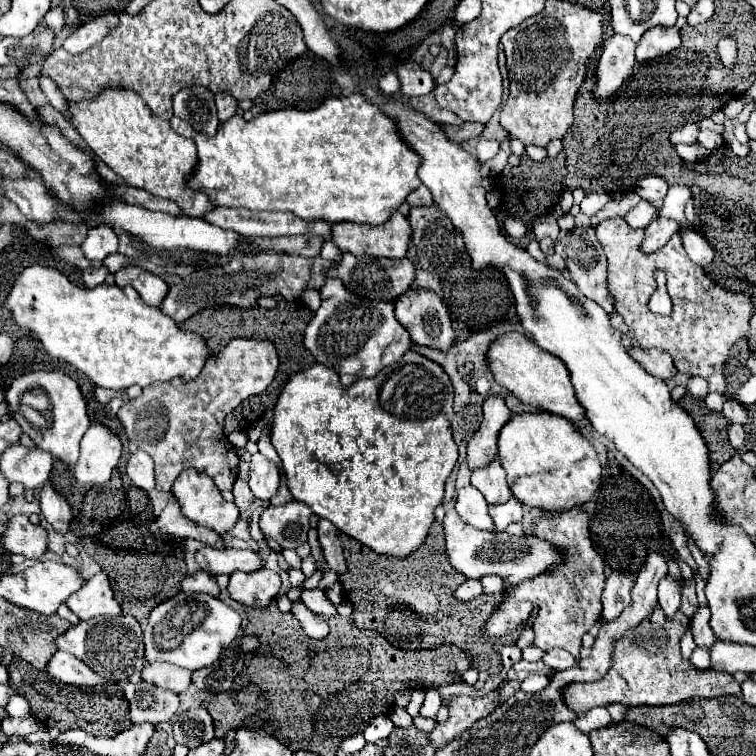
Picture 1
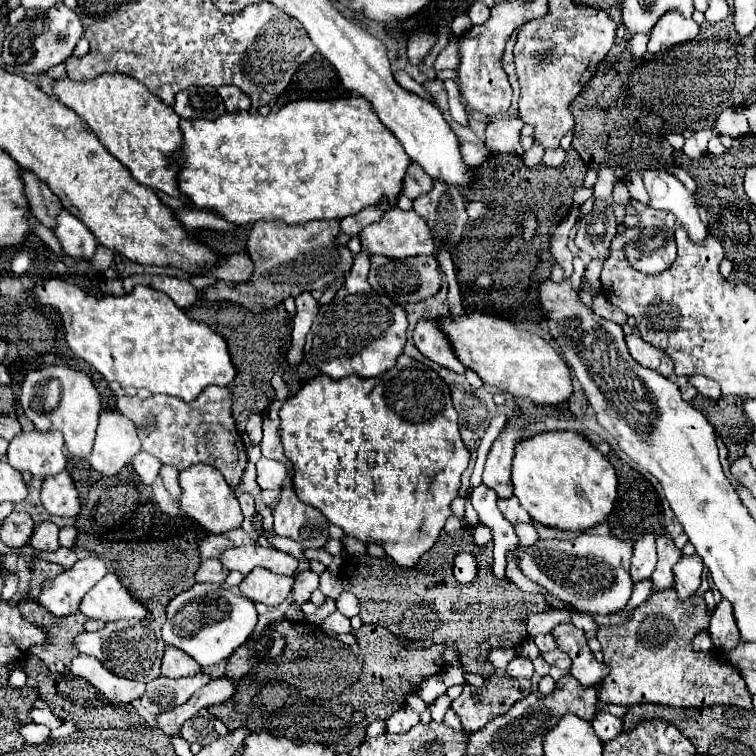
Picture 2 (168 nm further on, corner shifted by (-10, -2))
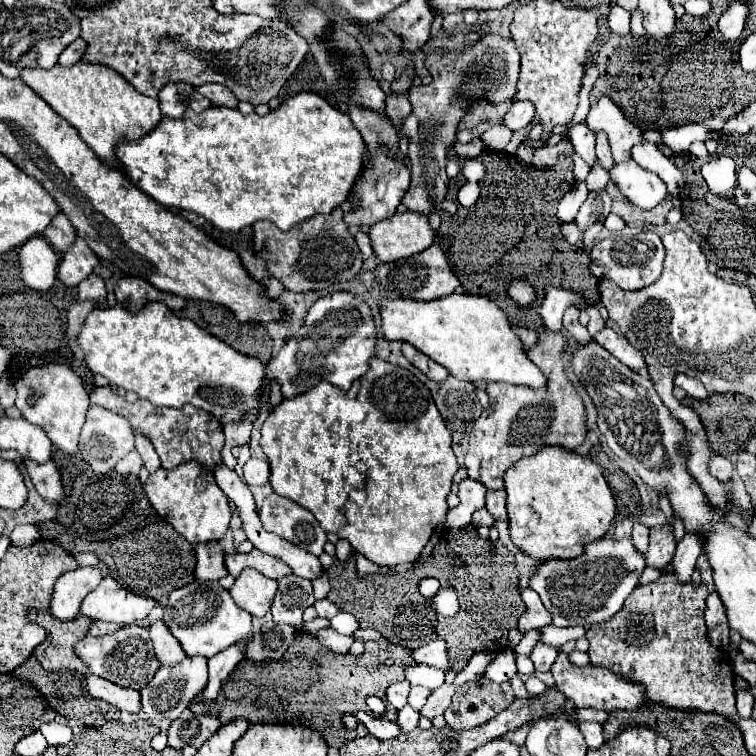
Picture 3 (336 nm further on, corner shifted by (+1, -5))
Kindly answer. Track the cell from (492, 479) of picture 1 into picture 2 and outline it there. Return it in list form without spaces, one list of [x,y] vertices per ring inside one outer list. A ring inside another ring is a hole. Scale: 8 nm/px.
[[[517,399],[517,405],[523,411],[523,415],[517,419],[517,423],[515,423],[515,417],[509,419],[507,429],[491,445],[487,461],[485,461],[485,471],[483,471],[483,483],[489,489],[493,489],[501,499],[513,497],[511,459],[513,459],[515,443],[523,439],[519,433],[519,427],[523,425],[523,421],[535,419],[535,415],[539,413],[539,407],[533,403],[523,403],[521,399]]]

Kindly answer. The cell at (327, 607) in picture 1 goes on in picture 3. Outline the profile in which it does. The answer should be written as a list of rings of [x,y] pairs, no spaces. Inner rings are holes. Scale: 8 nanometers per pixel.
[[[334,628],[320,630],[318,640],[320,640],[320,644],[324,644],[326,648],[330,648],[336,654],[348,654],[350,646],[354,644],[354,636],[342,636]]]

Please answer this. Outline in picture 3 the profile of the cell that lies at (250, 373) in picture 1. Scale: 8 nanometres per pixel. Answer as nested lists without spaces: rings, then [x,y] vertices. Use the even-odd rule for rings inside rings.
[[[110,386],[94,388],[90,392],[90,402],[98,404],[102,408],[108,408],[108,410],[124,416],[126,420],[130,420],[134,432],[140,430],[140,434],[148,434],[148,438],[156,446],[156,452],[162,460],[162,468],[176,468],[180,462],[196,460],[212,472],[212,462],[222,460],[220,458],[220,450],[224,446],[222,426],[210,414],[204,414],[204,410],[196,410],[194,406],[184,406],[182,410],[158,408],[142,398],[138,398],[136,402],[130,404],[122,396],[118,396]]]

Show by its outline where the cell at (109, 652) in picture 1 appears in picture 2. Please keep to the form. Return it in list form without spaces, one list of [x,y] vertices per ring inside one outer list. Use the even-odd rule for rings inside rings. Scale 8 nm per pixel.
[[[149,617],[139,619],[135,623],[111,621],[99,631],[81,633],[79,637],[75,637],[73,645],[79,653],[99,659],[103,663],[103,667],[109,669],[111,673],[115,673],[119,677],[135,679],[135,681],[145,681],[145,683],[159,677],[161,657],[163,657],[163,649],[165,649],[165,643],[161,639],[161,627]]]

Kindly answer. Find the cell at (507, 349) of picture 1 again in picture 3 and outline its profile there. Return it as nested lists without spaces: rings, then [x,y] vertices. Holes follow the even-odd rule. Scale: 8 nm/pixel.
[[[448,294],[430,302],[416,302],[408,298],[382,300],[384,340],[402,340],[450,370],[462,380],[496,380],[522,384],[530,388],[546,386],[546,378],[536,364],[524,354],[524,346],[512,332],[506,314],[484,296]]]

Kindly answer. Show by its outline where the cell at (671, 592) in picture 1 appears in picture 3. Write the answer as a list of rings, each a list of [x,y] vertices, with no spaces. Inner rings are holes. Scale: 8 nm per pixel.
[[[686,532],[684,538],[676,546],[676,554],[672,558],[674,572],[682,582],[690,582],[690,576],[696,568],[696,560],[704,550],[704,536],[700,532]]]

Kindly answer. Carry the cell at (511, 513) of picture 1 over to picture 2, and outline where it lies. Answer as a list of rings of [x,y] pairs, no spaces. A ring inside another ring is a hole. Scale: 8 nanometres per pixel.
[[[511,497],[511,499],[499,499],[497,505],[499,505],[499,511],[503,513],[503,517],[507,521],[511,521],[511,523],[521,523],[521,521],[523,523],[533,523],[531,515],[519,505],[519,499],[515,499],[515,497]]]

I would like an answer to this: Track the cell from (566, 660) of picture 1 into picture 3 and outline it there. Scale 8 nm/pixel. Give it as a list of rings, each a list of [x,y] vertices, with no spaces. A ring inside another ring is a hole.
[[[538,642],[530,654],[538,672],[548,672],[552,668],[552,664],[556,662],[556,656],[558,656],[558,648],[548,646],[544,642]]]

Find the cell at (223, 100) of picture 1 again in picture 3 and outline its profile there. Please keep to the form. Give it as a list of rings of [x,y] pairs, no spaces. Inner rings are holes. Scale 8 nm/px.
[[[202,84],[202,86],[196,88],[196,92],[206,96],[214,106],[226,106],[226,108],[236,108],[238,106],[236,96],[224,84]]]

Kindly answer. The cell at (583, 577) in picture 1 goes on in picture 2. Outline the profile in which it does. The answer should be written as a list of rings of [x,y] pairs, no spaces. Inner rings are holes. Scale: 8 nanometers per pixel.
[[[561,623],[551,633],[557,641],[557,647],[565,651],[573,661],[571,675],[585,687],[599,685],[601,679],[607,675],[607,667],[605,663],[599,663],[593,657],[593,651],[589,649],[587,639],[585,639],[585,631],[577,629],[575,625]]]

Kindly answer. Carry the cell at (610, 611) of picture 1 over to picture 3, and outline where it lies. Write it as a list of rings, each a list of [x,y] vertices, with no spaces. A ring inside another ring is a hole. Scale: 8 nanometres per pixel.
[[[634,522],[634,532],[632,532],[634,546],[644,554],[648,550],[648,528],[642,522]]]

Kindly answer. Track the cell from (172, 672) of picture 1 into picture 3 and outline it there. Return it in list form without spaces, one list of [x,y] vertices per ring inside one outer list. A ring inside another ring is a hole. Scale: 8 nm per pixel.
[[[156,620],[156,624],[150,626],[150,638],[160,664],[176,664],[186,656],[180,642],[172,636],[164,620]]]

